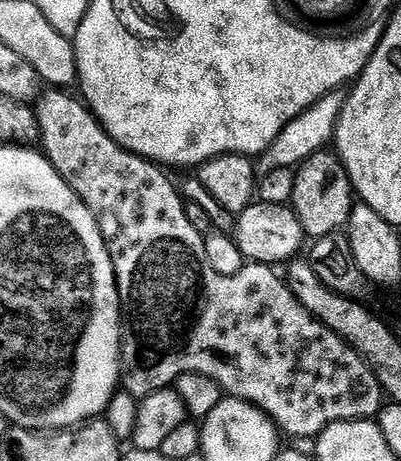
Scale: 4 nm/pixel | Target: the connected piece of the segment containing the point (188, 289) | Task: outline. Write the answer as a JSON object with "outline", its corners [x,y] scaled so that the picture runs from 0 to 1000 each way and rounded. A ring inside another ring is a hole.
{"outline":[[[115,193],[95,208],[82,226],[80,239],[95,265],[95,291],[100,295],[100,319],[125,356],[132,358],[160,384],[160,393],[209,436],[222,458],[234,460],[234,475],[244,484],[249,505],[264,525],[269,549],[284,568],[284,590],[294,612],[294,664],[299,668],[299,698],[304,705],[304,811],[299,831],[309,846],[332,857],[337,866],[357,866],[382,848],[411,848],[434,835],[454,811],[504,811],[531,822],[554,842],[566,859],[586,866],[608,866],[621,874],[636,874],[668,907],[683,915],[686,926],[706,946],[736,944],[743,952],[781,954],[796,937],[838,913],[868,909],[933,909],[958,881],[958,850],[953,829],[938,818],[938,809],[913,787],[913,777],[875,753],[860,735],[850,735],[828,714],[805,705],[800,692],[786,692],[773,672],[733,638],[726,616],[711,603],[691,597],[681,577],[616,568],[586,597],[551,597],[529,584],[529,566],[519,566],[514,547],[514,521],[506,503],[469,479],[464,440],[449,421],[446,408],[434,408],[434,397],[411,380],[392,354],[377,354],[369,345],[352,345],[347,336],[332,336],[327,328],[309,325],[269,286],[244,267],[222,232],[192,204],[165,193]]]}

